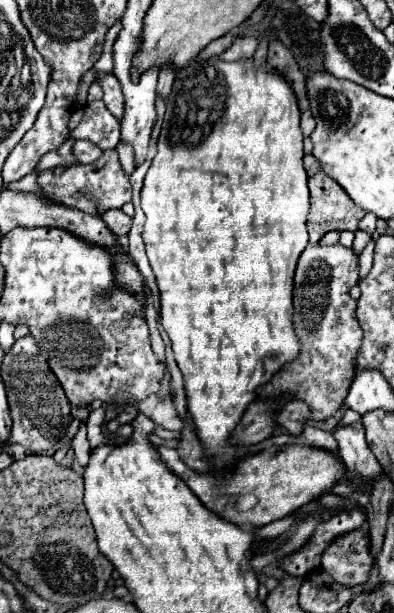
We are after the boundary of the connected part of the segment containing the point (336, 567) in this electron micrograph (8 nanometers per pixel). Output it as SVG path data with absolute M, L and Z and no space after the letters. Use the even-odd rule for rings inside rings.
M368 524L338 536L322 554L322 568L342 586L364 584L374 566L368 554Z

